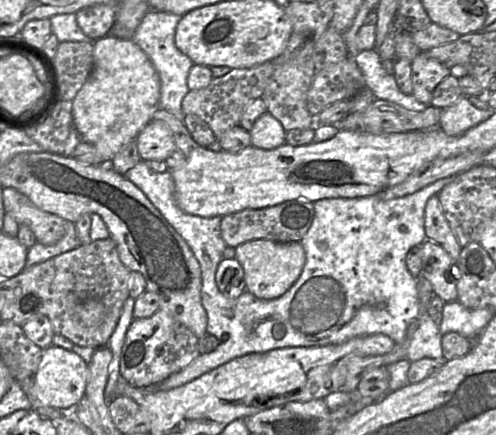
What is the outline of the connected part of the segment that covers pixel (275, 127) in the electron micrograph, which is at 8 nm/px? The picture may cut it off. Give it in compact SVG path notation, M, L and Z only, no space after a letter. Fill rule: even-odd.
M268 111L262 114L249 131L254 147L272 150L285 143L286 131L282 124Z

